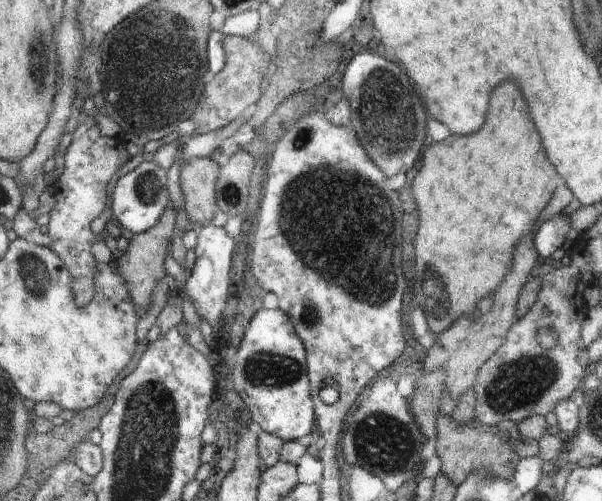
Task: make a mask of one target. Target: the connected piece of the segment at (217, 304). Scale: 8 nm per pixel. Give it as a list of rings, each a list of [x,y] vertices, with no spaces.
[[[201,226],[195,229],[198,235],[197,245],[195,248],[196,260],[194,267],[188,274],[187,281],[183,286],[185,297],[192,302],[199,318],[206,320],[212,328],[217,324],[221,325],[223,311],[227,300],[231,299],[230,289],[230,260],[234,254],[237,240],[230,237],[222,227]]]

